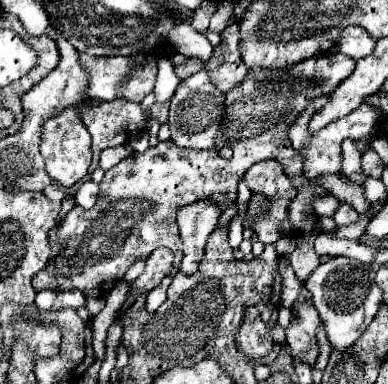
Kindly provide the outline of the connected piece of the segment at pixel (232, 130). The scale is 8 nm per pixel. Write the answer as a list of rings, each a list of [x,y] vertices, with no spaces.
[[[343,53],[319,57],[319,59],[307,59],[303,63],[297,63],[295,67],[289,67],[287,71],[249,71],[247,79],[235,89],[225,95],[225,115],[219,129],[219,135],[215,139],[215,149],[209,151],[197,151],[197,149],[181,149],[173,141],[163,141],[157,147],[149,147],[145,153],[133,153],[119,161],[115,167],[105,171],[101,185],[99,199],[93,209],[85,211],[81,207],[73,207],[63,223],[55,225],[49,231],[49,239],[63,247],[63,253],[53,257],[43,271],[39,271],[33,279],[33,289],[39,291],[83,291],[85,297],[105,297],[117,281],[123,279],[127,267],[137,257],[149,257],[157,247],[169,247],[175,253],[175,261],[183,259],[181,251],[181,237],[177,229],[177,211],[185,207],[187,203],[207,199],[209,195],[229,195],[229,203],[237,197],[237,183],[243,177],[243,173],[261,159],[279,159],[285,163],[289,177],[301,175],[303,171],[303,159],[301,155],[291,147],[287,139],[287,127],[295,121],[299,111],[307,105],[307,99],[317,97],[319,93],[327,95],[339,79],[345,79],[351,75],[351,67],[355,67],[355,61]]]

